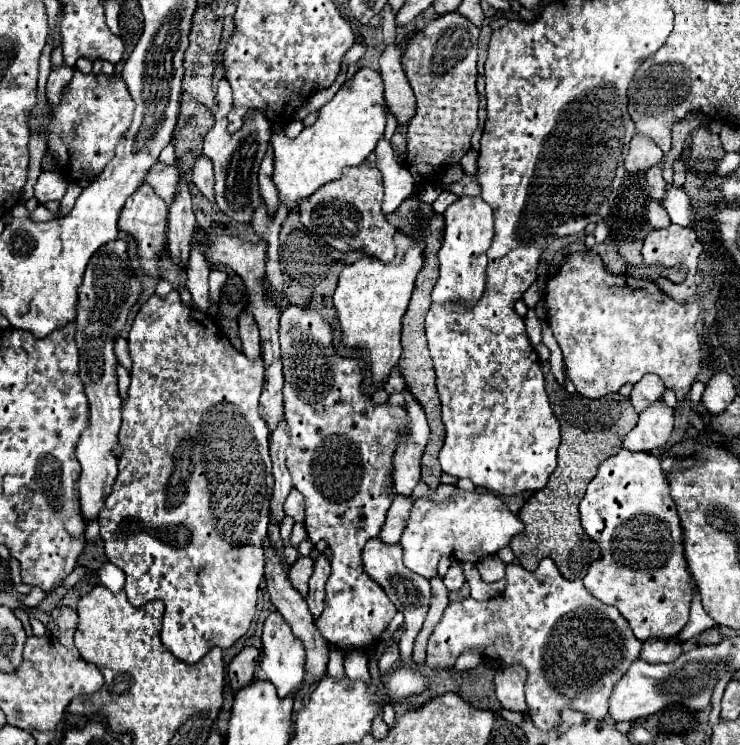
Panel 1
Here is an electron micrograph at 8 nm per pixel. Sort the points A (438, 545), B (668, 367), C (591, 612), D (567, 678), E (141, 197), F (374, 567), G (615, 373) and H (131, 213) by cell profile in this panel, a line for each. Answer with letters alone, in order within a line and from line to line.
A
B G
C D
E H
F

